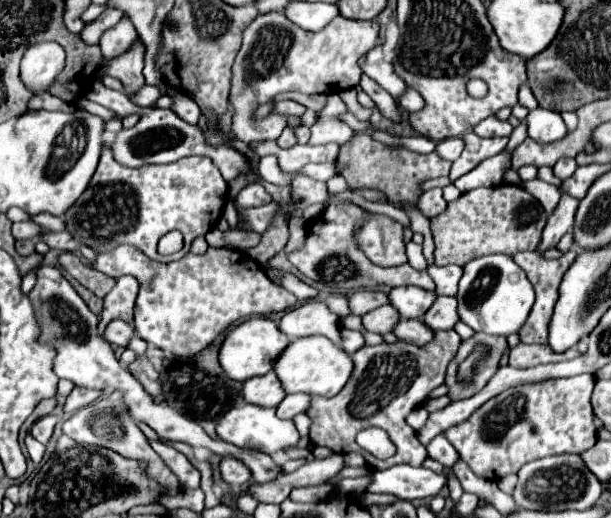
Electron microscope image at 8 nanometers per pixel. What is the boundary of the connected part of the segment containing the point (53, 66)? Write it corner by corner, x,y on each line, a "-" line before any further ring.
38,43
28,47
20,69
20,77
30,91
44,93
64,69
64,49
58,43

